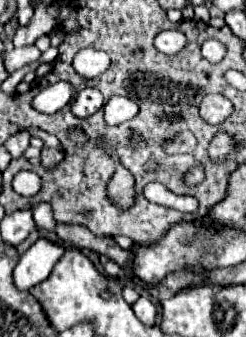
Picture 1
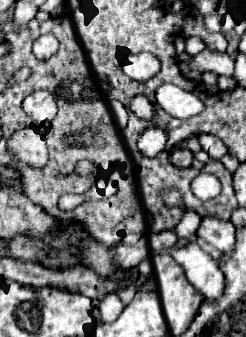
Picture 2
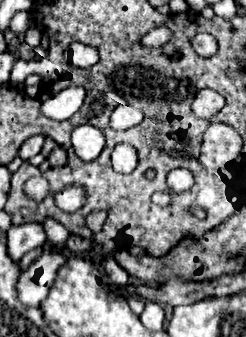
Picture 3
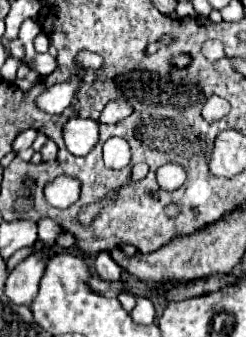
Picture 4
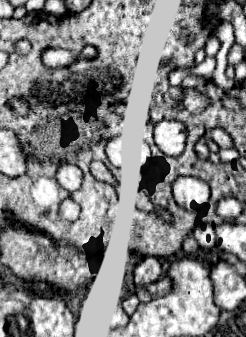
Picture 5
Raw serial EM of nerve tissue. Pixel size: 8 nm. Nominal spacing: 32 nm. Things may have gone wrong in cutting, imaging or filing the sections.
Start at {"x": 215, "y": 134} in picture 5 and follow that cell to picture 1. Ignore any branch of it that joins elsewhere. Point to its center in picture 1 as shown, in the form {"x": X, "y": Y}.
{"x": 17, "y": 146}

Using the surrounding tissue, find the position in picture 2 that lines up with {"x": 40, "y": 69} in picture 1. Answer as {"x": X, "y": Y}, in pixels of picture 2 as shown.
{"x": 195, "y": 72}

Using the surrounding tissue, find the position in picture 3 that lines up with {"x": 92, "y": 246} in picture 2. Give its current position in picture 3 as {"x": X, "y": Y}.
{"x": 173, "y": 254}

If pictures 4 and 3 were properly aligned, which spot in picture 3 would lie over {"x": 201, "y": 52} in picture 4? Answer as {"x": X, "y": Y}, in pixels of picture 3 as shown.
{"x": 192, "y": 47}

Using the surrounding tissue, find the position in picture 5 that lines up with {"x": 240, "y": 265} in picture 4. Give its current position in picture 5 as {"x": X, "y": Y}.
{"x": 3, "y": 264}

